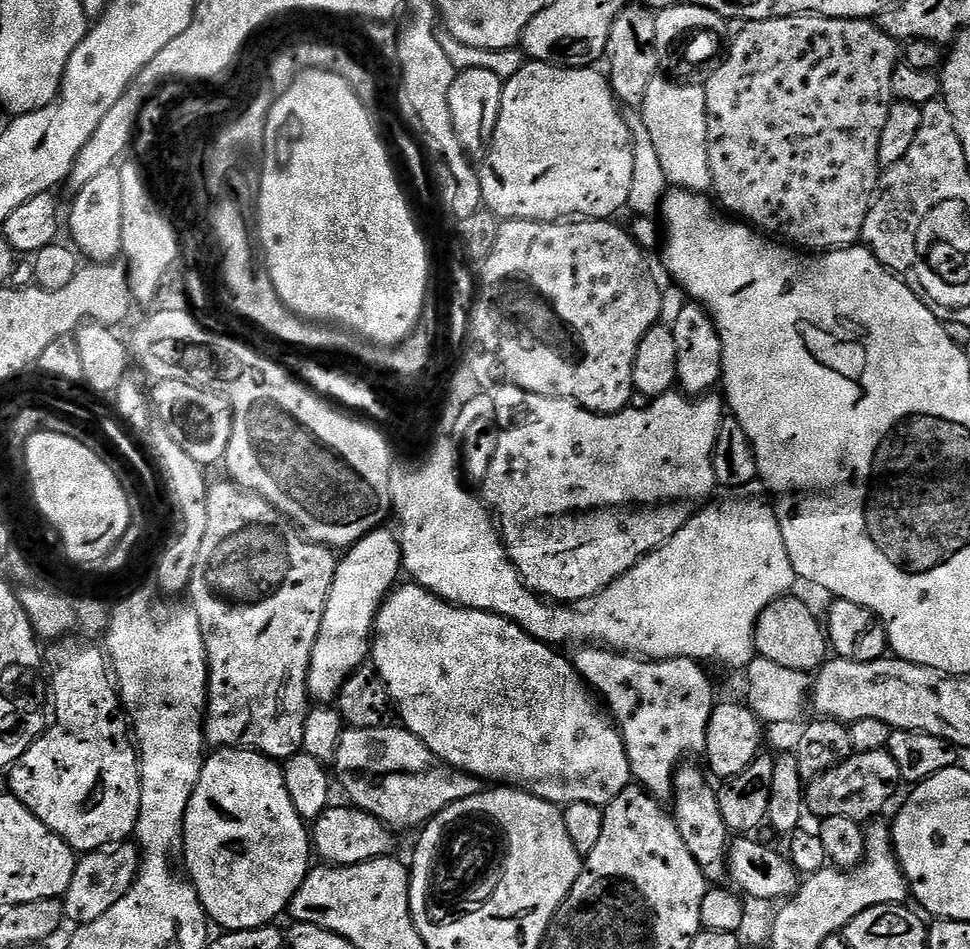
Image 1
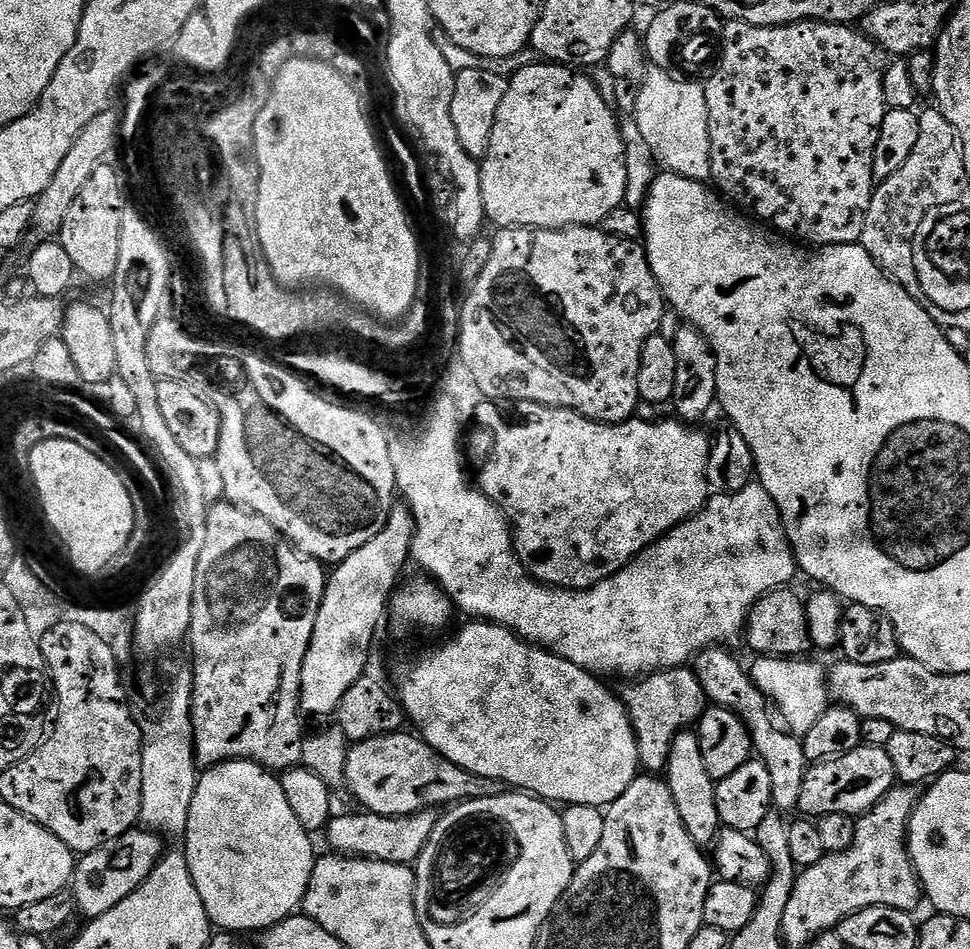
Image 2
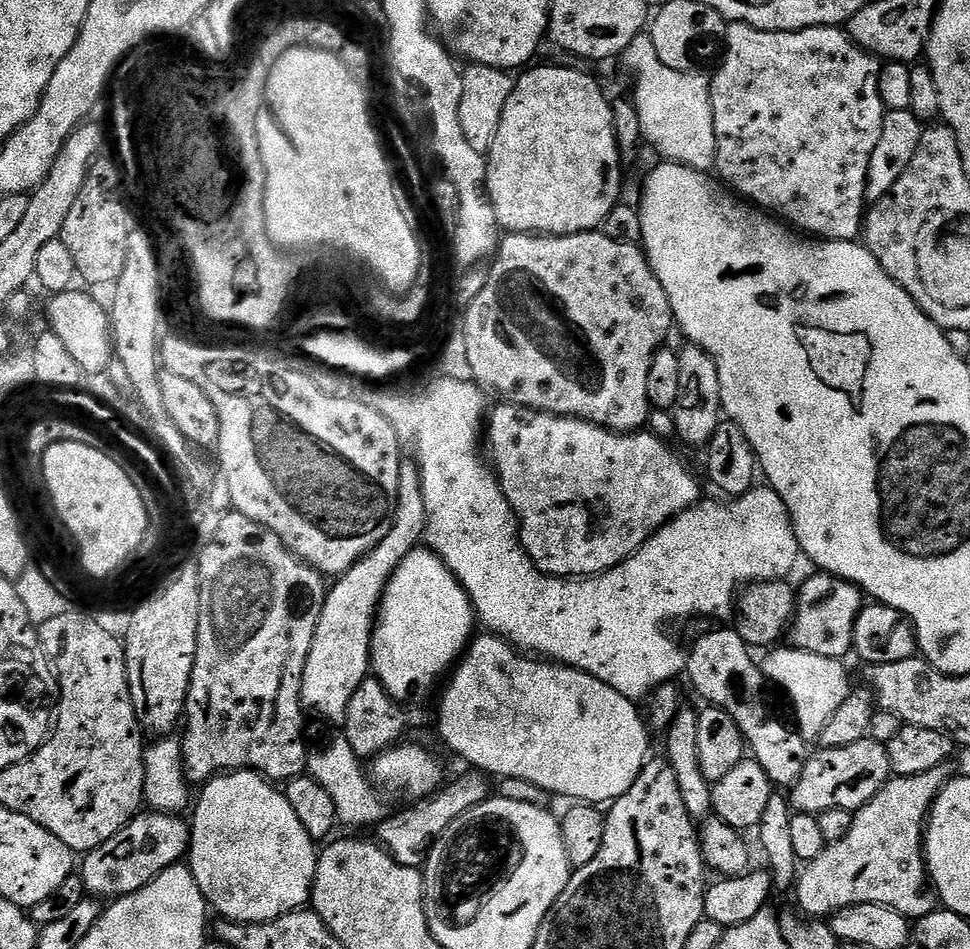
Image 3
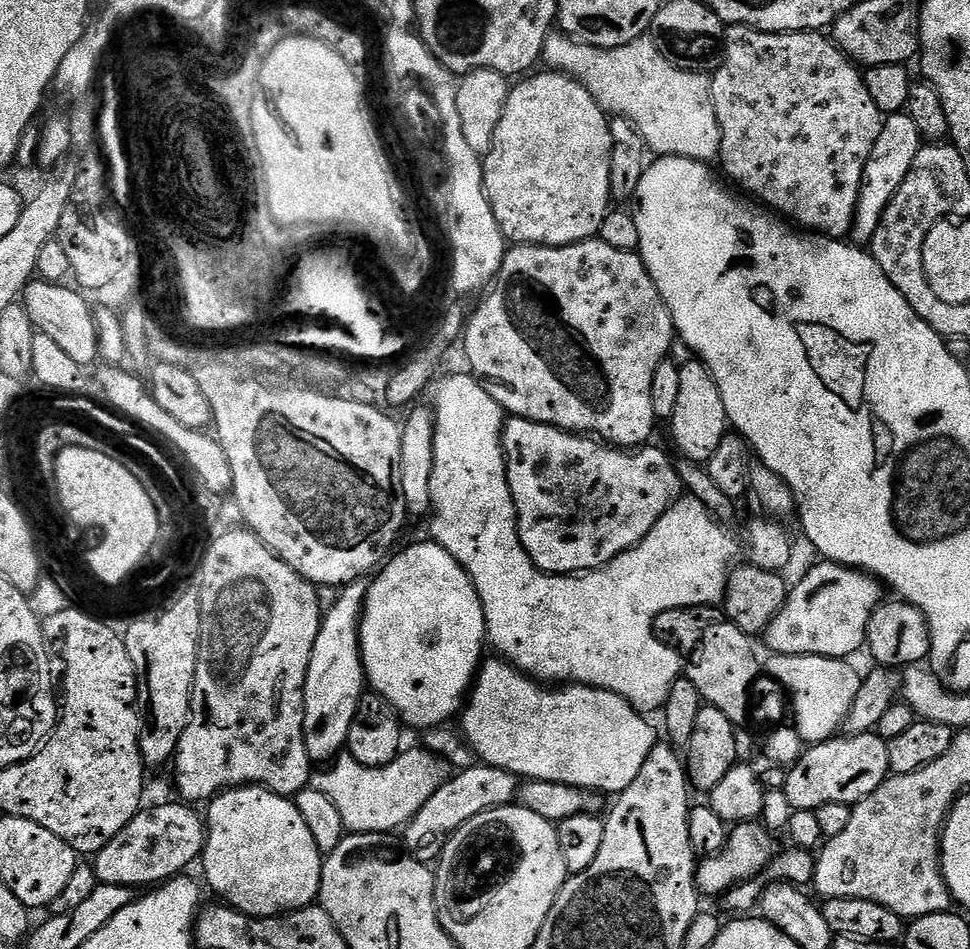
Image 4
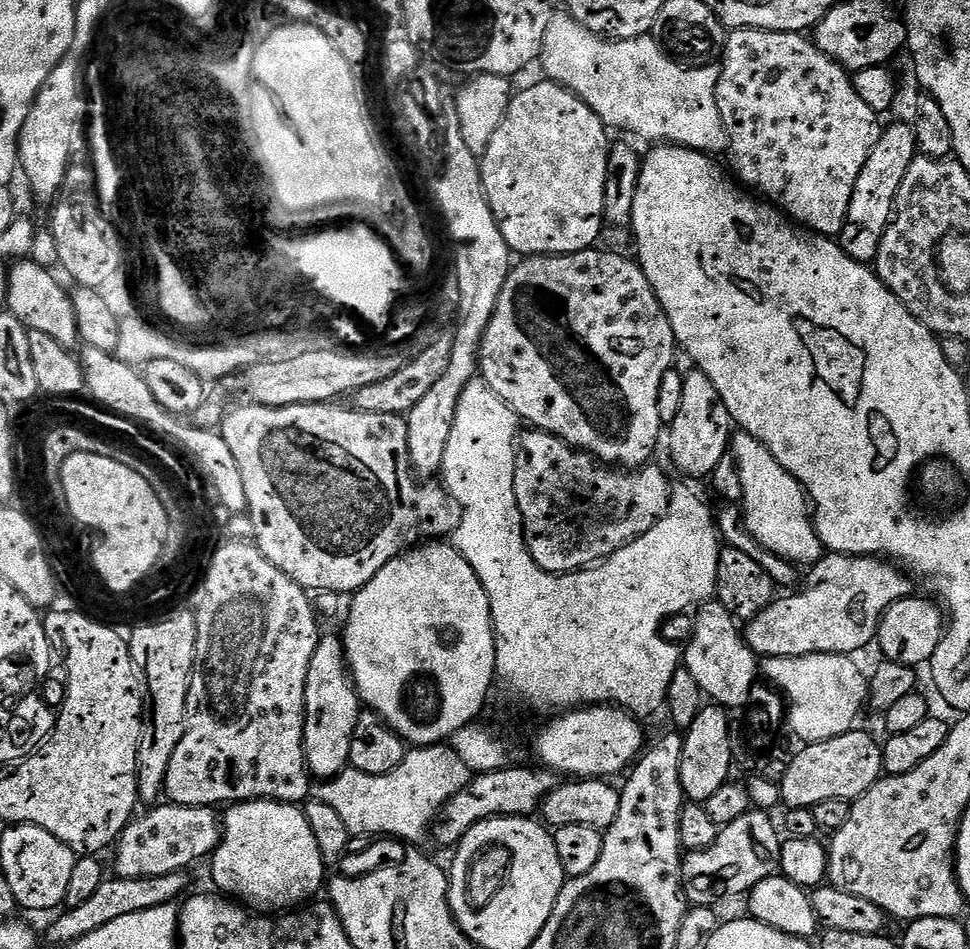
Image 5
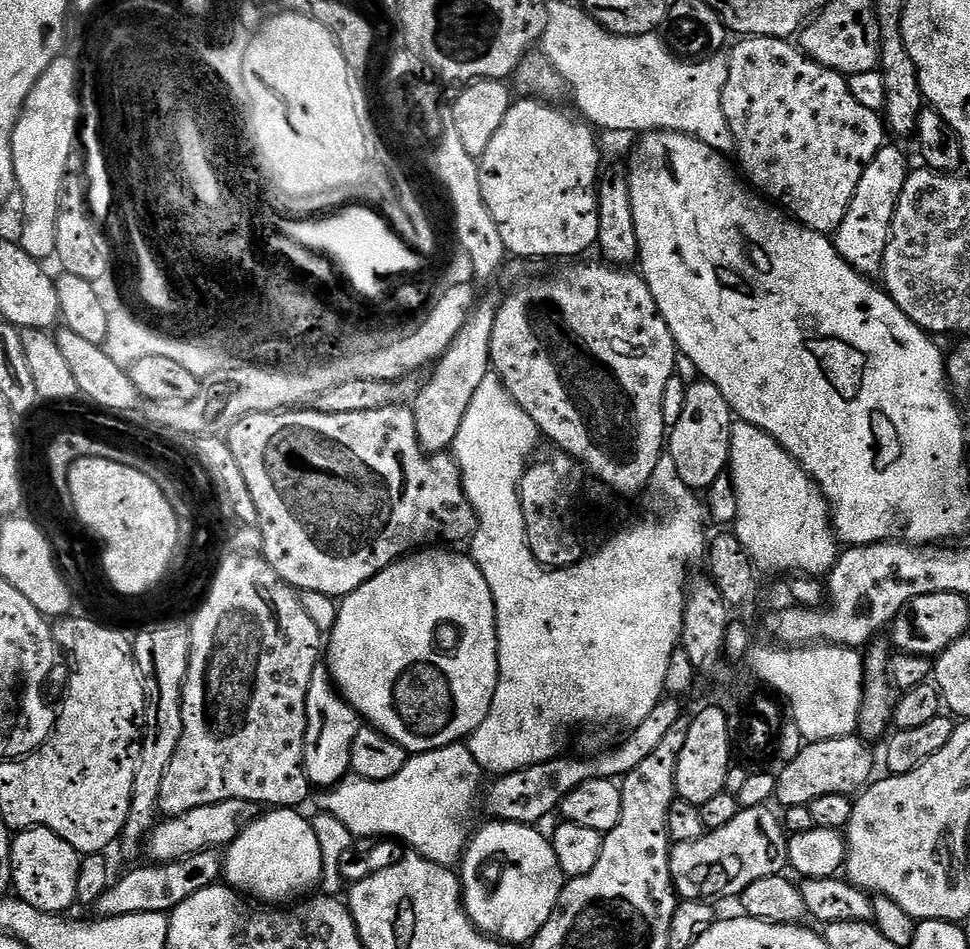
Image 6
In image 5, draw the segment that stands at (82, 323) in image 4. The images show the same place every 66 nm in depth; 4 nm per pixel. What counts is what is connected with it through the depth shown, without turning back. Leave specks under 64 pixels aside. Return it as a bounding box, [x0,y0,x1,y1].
[7,258,80,349]

